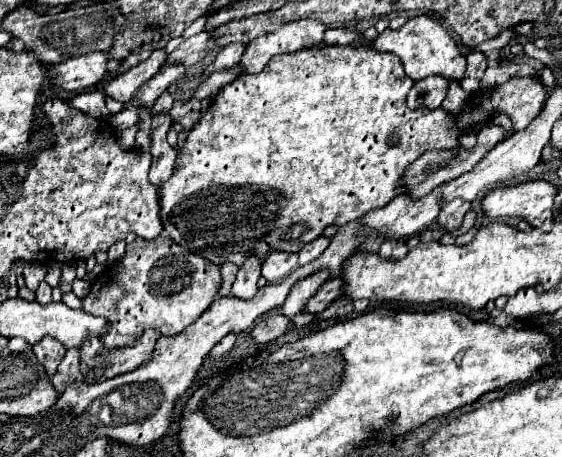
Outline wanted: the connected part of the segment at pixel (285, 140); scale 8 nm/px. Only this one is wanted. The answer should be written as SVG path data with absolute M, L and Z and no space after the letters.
M314 45L308 49L300 49L296 53L286 53L286 55L276 55L270 59L270 63L256 75L240 75L236 81L232 81L230 85L226 85L214 99L214 109L206 111L204 117L194 123L194 127L186 133L186 139L182 143L182 147L178 149L178 157L176 157L176 173L172 173L172 177L168 181L164 181L164 185L160 185L160 219L164 225L164 235L170 237L172 241L176 241L178 245L182 245L184 249L188 249L190 253L202 255L208 261L222 265L222 263L236 263L242 265L248 257L258 257L262 263L266 261L266 257L272 251L286 251L286 253L296 253L300 251L306 243L318 239L326 227L330 225L346 225L350 221L360 219L364 213L384 207L388 205L388 201L392 197L396 197L398 193L402 193L398 181L402 177L404 167L408 167L412 161L416 161L416 157L420 157L424 151L430 149L452 149L458 145L456 135L460 131L468 131L474 129L476 123L484 123L488 121L494 113L506 113L516 131L526 129L528 123L532 123L532 119L536 119L536 113L540 113L540 105L544 99L544 85L540 81L536 81L536 77L514 77L508 83L494 87L490 91L484 91L476 97L472 97L468 101L468 105L458 113L458 115L450 115L444 109L408 109L406 107L406 95L412 87L412 79L402 71L400 59L392 53L378 53L372 47L360 47L360 49L352 49L348 45L338 47L338 45Z

